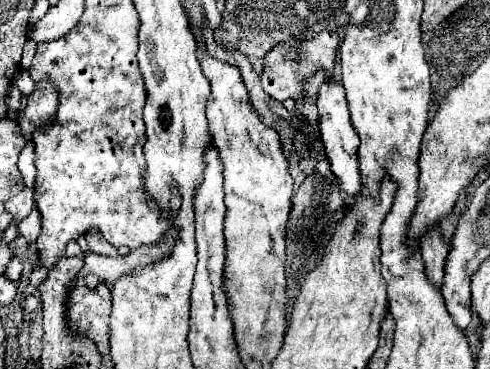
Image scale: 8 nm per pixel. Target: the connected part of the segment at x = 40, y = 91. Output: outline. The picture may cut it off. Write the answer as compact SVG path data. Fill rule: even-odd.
M39 82L33 90L33 94L27 98L27 108L21 112L17 118L17 124L23 130L23 136L31 140L31 134L39 128L45 126L55 114L59 106L59 96L53 88L51 82Z

